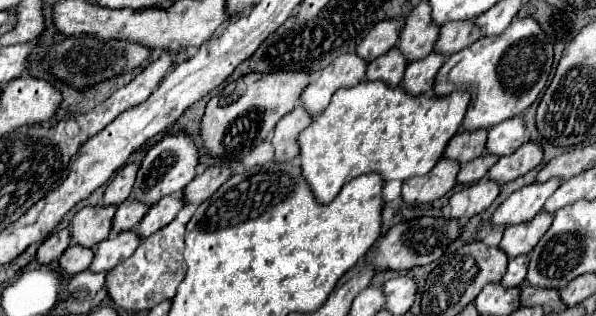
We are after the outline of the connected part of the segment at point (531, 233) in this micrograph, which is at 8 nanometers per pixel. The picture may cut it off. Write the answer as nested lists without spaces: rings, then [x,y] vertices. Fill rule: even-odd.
[[[540,212],[530,222],[506,226],[500,248],[506,250],[510,258],[520,256],[520,254],[528,254],[534,248],[534,244],[538,244],[542,234],[550,228],[552,220],[554,220],[554,214]]]

